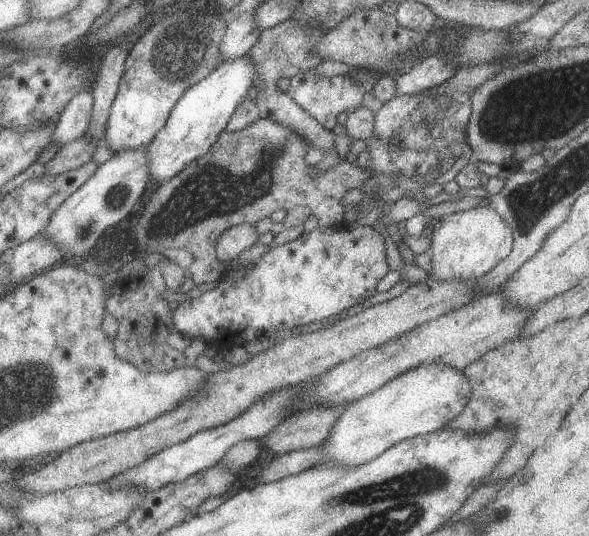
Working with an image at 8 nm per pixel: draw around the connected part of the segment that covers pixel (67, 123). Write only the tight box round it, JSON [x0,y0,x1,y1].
[53,88,95,146]

